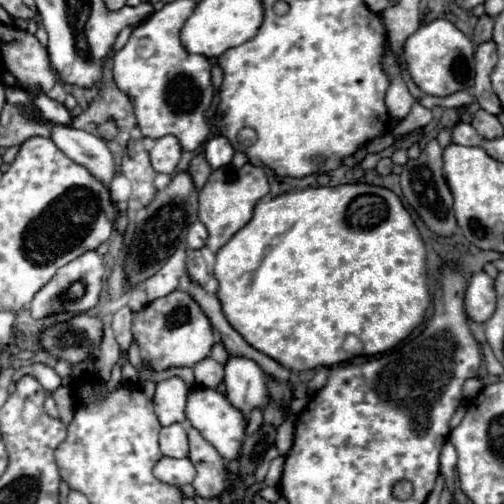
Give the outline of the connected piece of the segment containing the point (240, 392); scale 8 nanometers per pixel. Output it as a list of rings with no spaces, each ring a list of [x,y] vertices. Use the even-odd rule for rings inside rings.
[[[230,358],[224,366],[226,398],[234,408],[242,408],[242,416],[250,418],[254,408],[266,410],[272,402],[266,386],[266,376],[260,366],[248,358]]]

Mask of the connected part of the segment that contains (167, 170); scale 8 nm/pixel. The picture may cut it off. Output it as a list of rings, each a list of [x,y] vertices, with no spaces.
[[[176,136],[158,138],[154,148],[150,150],[152,168],[162,174],[174,174],[178,162],[180,162],[180,156],[182,156],[182,148],[180,148]]]

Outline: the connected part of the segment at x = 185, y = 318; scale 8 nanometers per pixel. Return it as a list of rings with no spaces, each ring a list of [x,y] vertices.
[[[174,290],[172,294],[150,302],[144,310],[134,312],[132,336],[140,348],[142,362],[154,372],[186,366],[192,368],[194,364],[208,358],[212,346],[216,344],[208,318],[190,298],[190,294],[182,290]]]

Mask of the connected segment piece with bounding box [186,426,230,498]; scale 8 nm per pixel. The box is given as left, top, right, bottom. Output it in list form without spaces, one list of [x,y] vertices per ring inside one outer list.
[[[186,426],[186,430],[188,430],[190,448],[198,450],[198,468],[196,468],[198,474],[196,480],[192,482],[196,494],[202,498],[222,496],[230,488],[230,484],[226,484],[228,474],[226,474],[224,458],[218,456],[218,452],[214,452],[214,448],[206,444],[206,440],[202,440],[202,434],[194,426]]]

